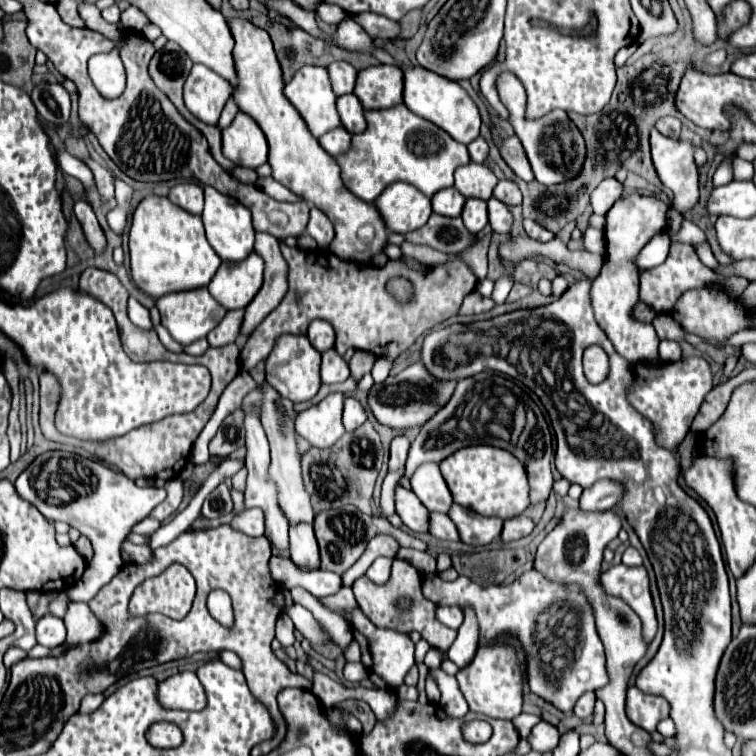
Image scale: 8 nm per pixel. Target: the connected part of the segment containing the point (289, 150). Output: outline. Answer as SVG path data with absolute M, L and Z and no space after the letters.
M232 19L228 25L232 29L232 37L236 39L234 61L238 73L238 87L234 89L234 99L240 111L248 113L268 137L268 163L272 167L272 177L304 201L316 205L332 219L336 237L330 243L330 251L334 255L346 261L370 261L374 255L382 253L388 235L378 209L372 203L360 201L344 187L338 163L328 157L326 151L320 149L318 139L310 135L304 119L300 119L292 103L288 103L288 99L282 95L284 81L270 35L264 29L250 25L250 21L246 19Z

